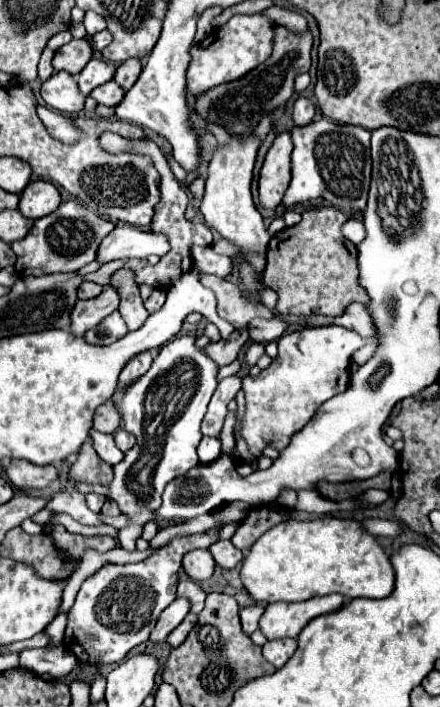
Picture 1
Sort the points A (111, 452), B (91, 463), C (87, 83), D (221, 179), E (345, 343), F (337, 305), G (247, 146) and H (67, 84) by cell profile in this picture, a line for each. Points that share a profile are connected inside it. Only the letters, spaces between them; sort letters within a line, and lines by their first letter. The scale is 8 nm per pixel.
A
B
C
D G
E
F
H

